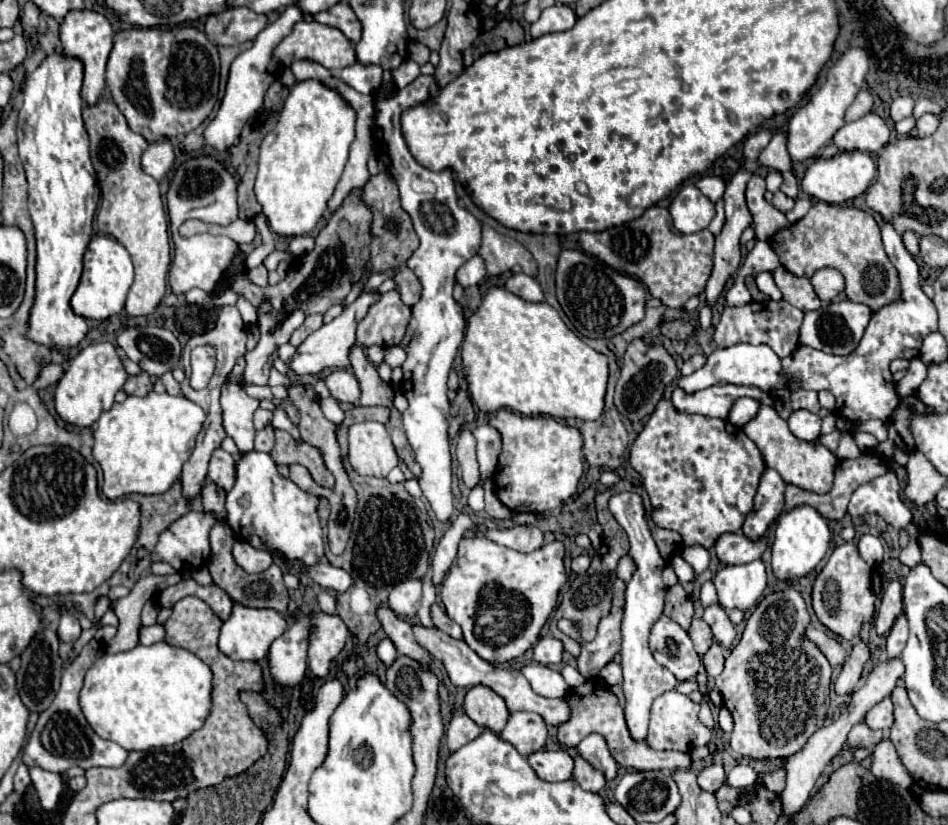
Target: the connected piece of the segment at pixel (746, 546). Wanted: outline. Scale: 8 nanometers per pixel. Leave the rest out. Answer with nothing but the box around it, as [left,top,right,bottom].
[715,534,767,566]

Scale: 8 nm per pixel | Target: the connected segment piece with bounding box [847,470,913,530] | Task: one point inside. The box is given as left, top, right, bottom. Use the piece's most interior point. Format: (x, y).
(880, 496)

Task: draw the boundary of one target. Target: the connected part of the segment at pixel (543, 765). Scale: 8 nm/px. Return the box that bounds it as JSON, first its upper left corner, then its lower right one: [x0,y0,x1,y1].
[527,750,573,782]

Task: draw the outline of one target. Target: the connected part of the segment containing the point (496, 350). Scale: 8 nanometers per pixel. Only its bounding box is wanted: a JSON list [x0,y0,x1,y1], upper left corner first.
[461,286,609,420]

